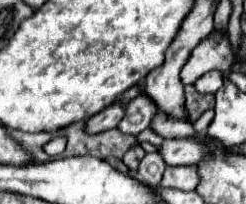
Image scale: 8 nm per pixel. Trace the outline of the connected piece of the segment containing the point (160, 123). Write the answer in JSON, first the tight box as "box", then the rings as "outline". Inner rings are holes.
{"box":[150,111,202,139],"outline":[[[162,111],[156,113],[154,123],[150,125],[158,135],[170,139],[170,137],[202,137],[192,127],[192,123],[174,123],[174,119],[166,119]]]}

